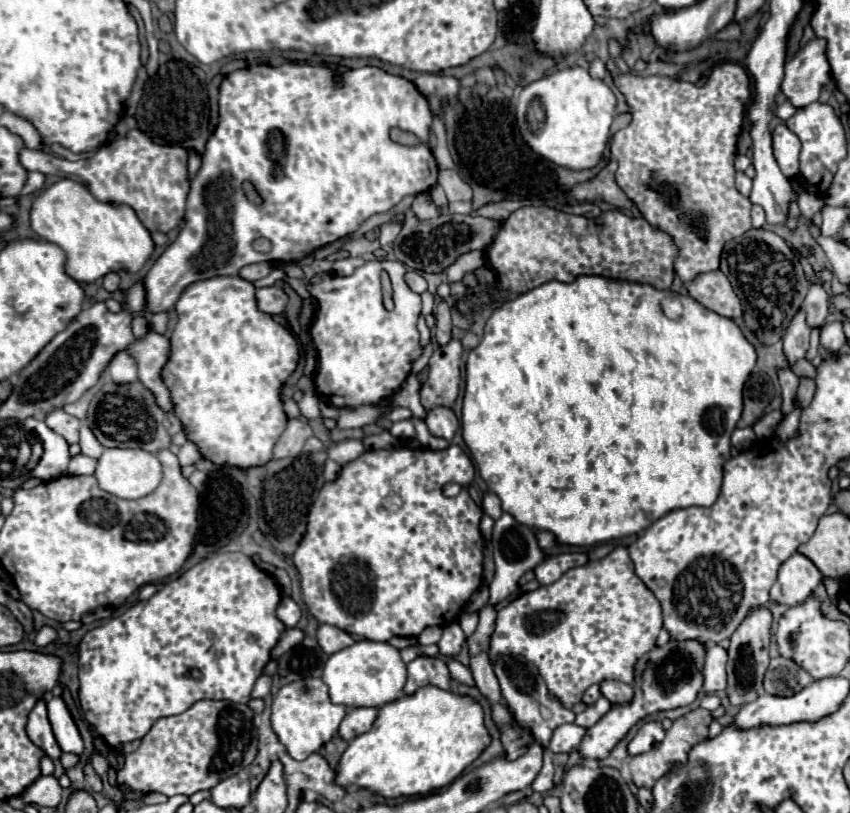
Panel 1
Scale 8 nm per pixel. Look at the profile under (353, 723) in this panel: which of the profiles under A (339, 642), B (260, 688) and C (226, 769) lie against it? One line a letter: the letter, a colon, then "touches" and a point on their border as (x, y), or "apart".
A: apart
B: apart
C: apart

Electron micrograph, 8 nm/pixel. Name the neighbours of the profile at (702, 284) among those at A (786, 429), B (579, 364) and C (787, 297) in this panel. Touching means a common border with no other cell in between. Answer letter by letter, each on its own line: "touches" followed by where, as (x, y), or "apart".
A: apart
B: touches (709, 308)
C: touches (733, 291)

